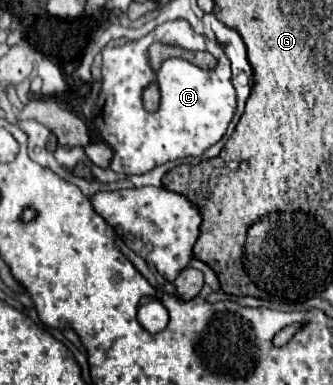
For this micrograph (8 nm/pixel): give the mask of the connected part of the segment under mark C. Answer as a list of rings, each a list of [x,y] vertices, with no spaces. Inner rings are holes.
[[[185,20],[165,22],[149,36],[127,42],[117,48],[103,48],[103,86],[101,86],[101,112],[94,125],[102,140],[113,148],[111,170],[131,176],[145,174],[165,162],[201,156],[209,146],[219,142],[235,114],[235,90],[231,84],[231,68],[225,52],[217,42],[195,34]],[[147,40],[157,40],[167,46],[179,46],[193,52],[209,52],[217,58],[215,68],[205,70],[183,58],[167,58],[157,72],[161,88],[161,106],[157,112],[147,112],[141,104],[141,90],[145,78],[137,78],[137,60],[145,60]]]

